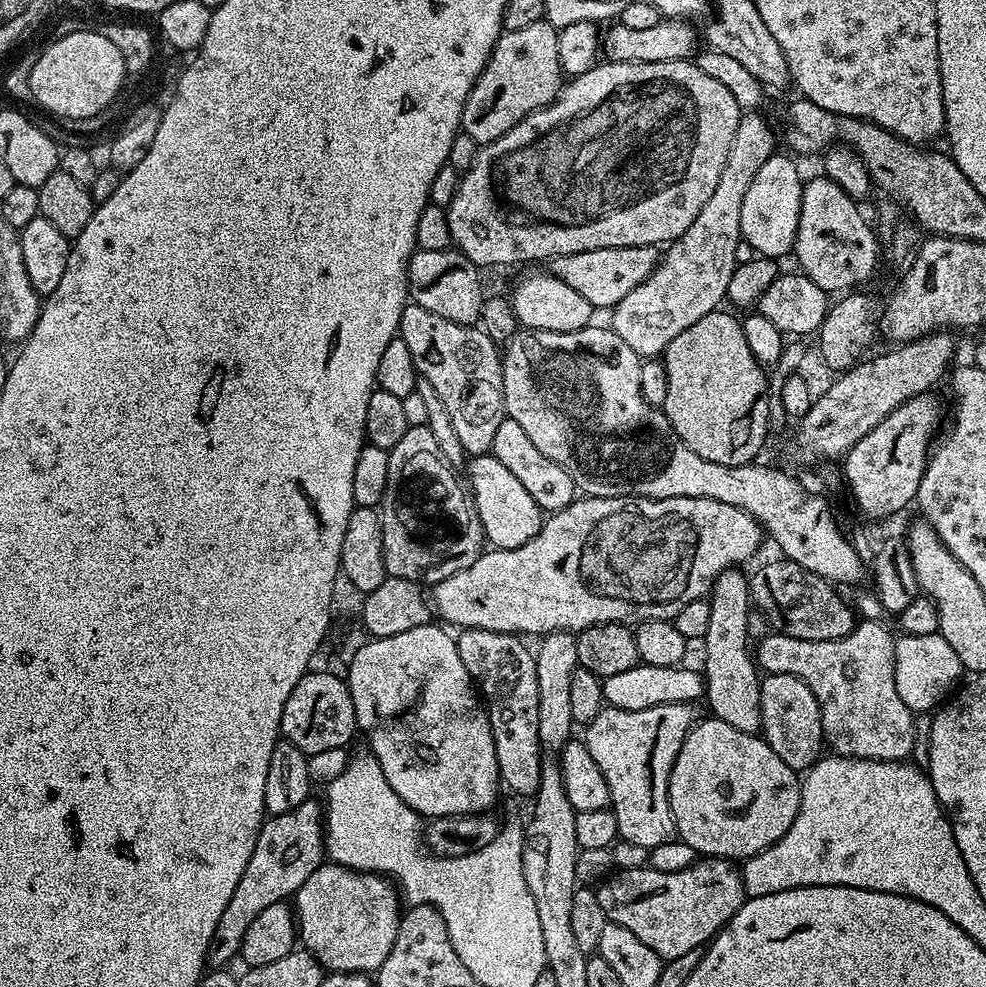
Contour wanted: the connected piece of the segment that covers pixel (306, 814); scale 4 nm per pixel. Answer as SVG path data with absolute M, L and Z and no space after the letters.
M309 798L302 802L302 806L286 814L268 816L260 825L258 842L254 842L254 854L250 854L250 862L246 862L246 871L242 873L238 886L234 886L234 894L230 894L230 906L222 910L222 918L218 918L218 926L214 926L207 963L220 970L232 959L235 961L250 922L254 922L266 906L282 904L295 897L302 882L306 882L306 878L310 878L310 874L314 874L316 867L325 860L324 809L319 803L315 804L315 799Z

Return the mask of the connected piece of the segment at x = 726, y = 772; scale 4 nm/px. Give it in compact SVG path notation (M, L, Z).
M707 719L693 723L672 767L668 797L674 832L701 857L743 862L790 830L800 805L801 777L759 735Z

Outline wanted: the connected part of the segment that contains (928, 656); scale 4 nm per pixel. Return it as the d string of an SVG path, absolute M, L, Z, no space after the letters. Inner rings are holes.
M901 633L895 641L895 689L898 696L914 714L933 711L947 699L956 679L963 675L961 659L939 633Z

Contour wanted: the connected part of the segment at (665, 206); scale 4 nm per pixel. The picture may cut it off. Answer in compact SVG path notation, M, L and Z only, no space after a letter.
M691 59L667 60L666 62L638 62L637 64L634 62L597 63L595 68L586 70L586 74L582 74L575 77L571 82L565 83L560 89L560 95L552 103L541 108L538 112L531 112L522 122L518 122L510 131L502 134L502 138L483 145L477 151L472 165L463 169L458 190L446 210L448 221L450 222L452 243L462 255L470 258L470 262L474 262L484 270L494 267L495 264L532 264L535 260L546 259L545 261L547 261L549 258L565 256L566 254L582 254L586 250L606 250L607 248L625 248L626 246L668 246L689 229L690 224L694 222L694 218L701 214L702 206L705 206L706 202L709 201L710 194L714 193L714 188L718 186L718 178L721 177L723 167L726 166L726 158L730 154L730 142L734 142L734 130L738 130L741 115L742 109L738 106L738 102L734 102L734 94L730 94L730 90L726 90L726 86L722 86L722 82L718 82L718 78L710 78L710 74L702 74L702 70Z

